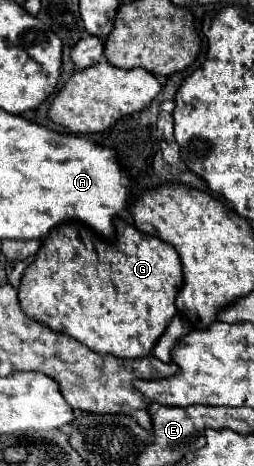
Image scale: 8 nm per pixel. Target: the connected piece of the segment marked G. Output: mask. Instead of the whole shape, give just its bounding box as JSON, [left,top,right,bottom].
[18,218,182,358]

